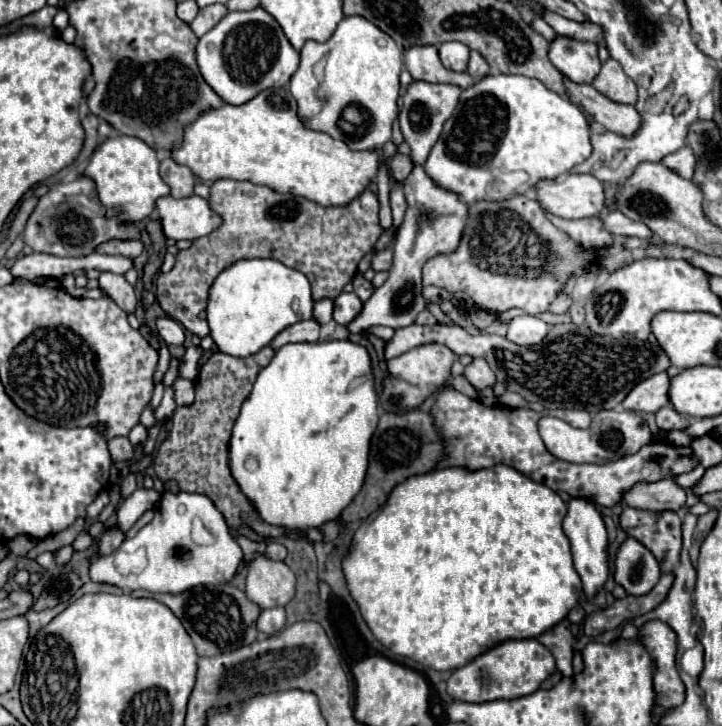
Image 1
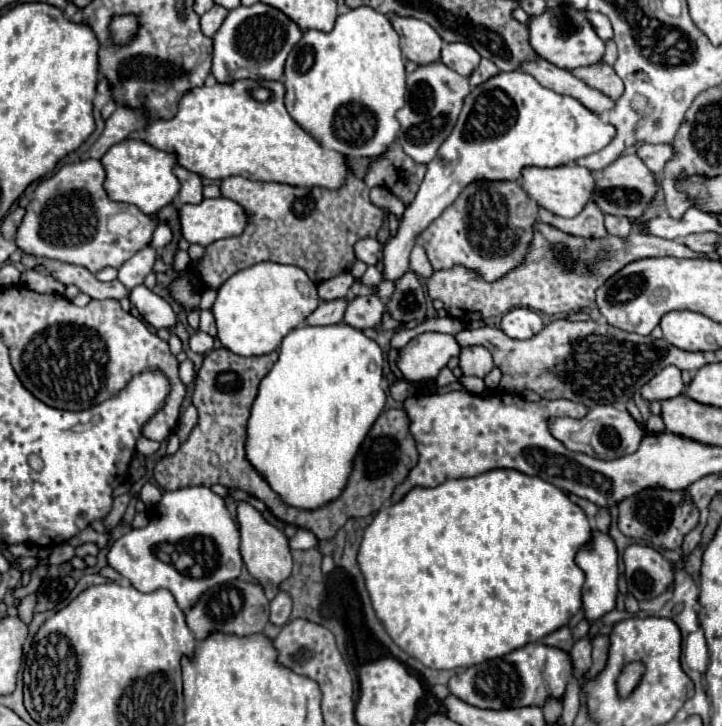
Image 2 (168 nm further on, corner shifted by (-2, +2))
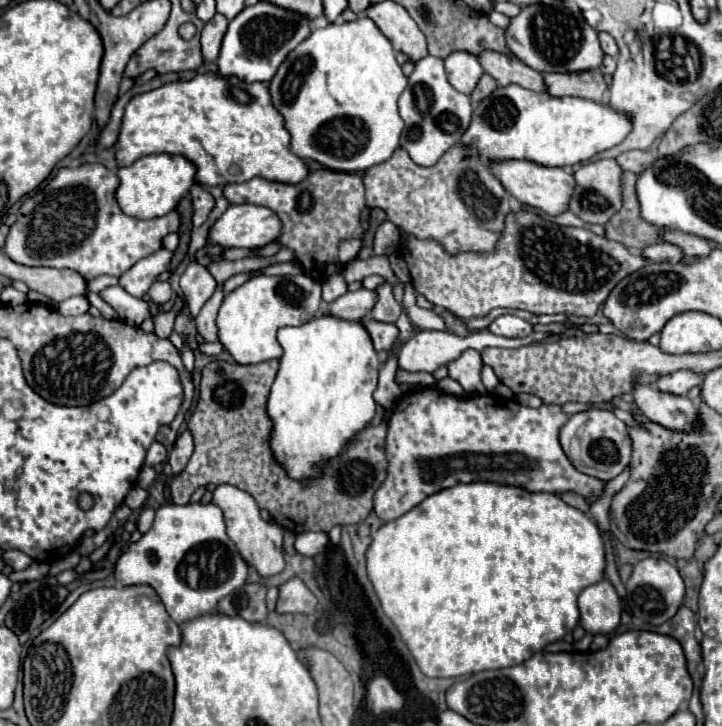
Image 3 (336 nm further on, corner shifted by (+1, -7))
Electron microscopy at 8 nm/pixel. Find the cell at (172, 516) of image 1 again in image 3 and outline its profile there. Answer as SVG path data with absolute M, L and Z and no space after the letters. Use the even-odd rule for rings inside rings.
M212 502L160 506L152 528L128 546L114 568L114 578L124 586L152 586L176 624L210 614L220 598L246 582L246 574L248 566L226 534L222 510Z

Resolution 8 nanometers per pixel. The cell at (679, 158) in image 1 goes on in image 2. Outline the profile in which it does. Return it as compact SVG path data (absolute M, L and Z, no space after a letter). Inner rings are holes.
M643 143L637 149L637 157L647 165L647 169L653 175L659 175L665 167L665 163L673 157L673 149L671 145L651 145L651 143Z

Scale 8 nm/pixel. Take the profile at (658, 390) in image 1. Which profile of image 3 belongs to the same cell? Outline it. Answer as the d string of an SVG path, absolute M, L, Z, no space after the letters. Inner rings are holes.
M678 370L672 374L664 374L656 380L656 388L660 392L668 392L668 394L676 394L676 396L684 396L692 386L700 386L702 384L702 376L688 372L688 370Z

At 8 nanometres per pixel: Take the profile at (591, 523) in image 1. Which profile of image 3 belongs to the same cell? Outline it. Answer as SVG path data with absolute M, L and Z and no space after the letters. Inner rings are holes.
M608 578L588 586L578 596L580 624L590 634L608 634L620 624L620 598Z

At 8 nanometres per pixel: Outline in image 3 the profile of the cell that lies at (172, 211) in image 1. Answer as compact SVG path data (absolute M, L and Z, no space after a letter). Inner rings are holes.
M254 204L228 206L228 210L210 226L208 242L222 248L258 248L280 236L278 216Z

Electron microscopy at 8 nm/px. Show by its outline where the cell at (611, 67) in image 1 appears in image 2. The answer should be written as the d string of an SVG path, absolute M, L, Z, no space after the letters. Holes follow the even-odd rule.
M603 61L595 63L595 65L587 65L587 67L577 67L571 73L577 79L581 79L583 83L587 83L589 87L601 91L603 95L607 95L611 99L617 99L623 93L623 81L619 81L613 67L609 67Z

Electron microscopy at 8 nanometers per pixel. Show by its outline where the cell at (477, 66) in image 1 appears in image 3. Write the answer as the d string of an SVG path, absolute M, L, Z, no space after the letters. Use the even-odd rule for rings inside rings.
M482 74L478 86L476 86L474 92L472 92L472 102L478 104L478 102L484 100L488 94L492 94L492 92L496 90L496 86L498 86L498 84L496 84L496 80L494 80L490 74Z

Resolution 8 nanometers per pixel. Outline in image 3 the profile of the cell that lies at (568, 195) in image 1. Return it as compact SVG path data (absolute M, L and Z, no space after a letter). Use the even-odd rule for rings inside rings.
M506 160L506 162L494 162L490 164L494 176L502 182L502 186L512 194L518 202L524 206L540 208L548 216L558 216L568 210L568 198L572 196L572 186L576 180L572 178L572 172L566 168L548 168L540 166L528 160Z

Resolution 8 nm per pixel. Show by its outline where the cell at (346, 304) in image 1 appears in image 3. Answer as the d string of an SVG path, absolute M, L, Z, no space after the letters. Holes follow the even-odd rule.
M362 318L360 320L364 324L364 328L368 330L372 342L374 342L374 350L380 352L380 350L390 350L396 336L398 336L398 328L394 324L388 324L388 322L376 322L372 318Z

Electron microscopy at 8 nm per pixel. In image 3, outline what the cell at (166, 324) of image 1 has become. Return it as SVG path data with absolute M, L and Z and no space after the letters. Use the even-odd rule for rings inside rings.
M110 286L110 288L102 290L100 296L102 296L102 300L106 300L118 312L118 318L128 322L128 324L140 326L144 320L152 318L148 302L142 300L142 298L130 296L120 286Z

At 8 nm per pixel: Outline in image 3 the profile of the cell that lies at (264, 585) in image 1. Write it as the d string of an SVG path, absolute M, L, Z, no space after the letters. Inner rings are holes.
M222 484L222 486L216 488L212 502L216 506L220 506L220 510L224 512L228 536L232 538L232 542L240 550L240 556L244 558L244 562L250 568L254 568L262 578L280 574L286 568L284 552L282 552L282 534L284 534L284 530L278 524L268 524L268 522L262 520L260 508L256 506L254 498L248 492L236 488L236 486L230 486L230 484Z

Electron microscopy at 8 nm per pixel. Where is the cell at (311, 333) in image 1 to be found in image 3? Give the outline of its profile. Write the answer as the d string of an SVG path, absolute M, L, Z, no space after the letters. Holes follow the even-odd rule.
M360 288L356 292L346 292L338 300L330 302L326 306L324 316L334 316L340 320L360 320L370 314L374 302L376 302L376 292Z

